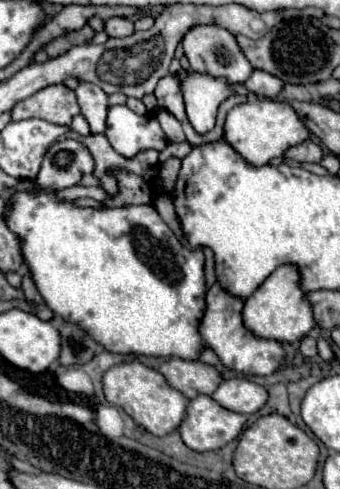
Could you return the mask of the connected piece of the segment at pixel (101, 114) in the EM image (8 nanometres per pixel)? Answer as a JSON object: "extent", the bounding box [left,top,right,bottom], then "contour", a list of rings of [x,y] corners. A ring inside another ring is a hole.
{"extent":[75,81,107,133],"contour":[[[79,81],[77,89],[75,89],[79,107],[81,107],[81,115],[87,119],[89,127],[93,133],[103,133],[105,131],[105,121],[107,121],[107,95],[105,91],[101,91],[97,85],[93,83],[85,83]]]}

